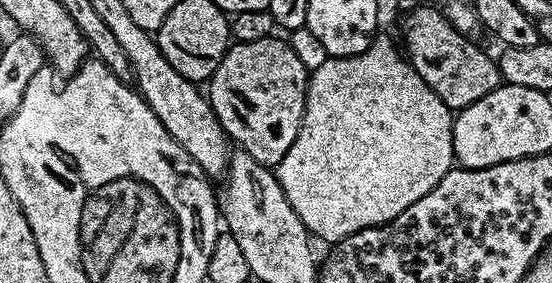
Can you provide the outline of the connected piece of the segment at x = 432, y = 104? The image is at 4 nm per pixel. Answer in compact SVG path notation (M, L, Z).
M372 42L369 50L359 55L348 55L346 57L329 57L320 68L310 72L307 85L307 103L303 106L303 123L299 126L297 137L285 153L285 157L274 168L274 173L279 179L281 189L289 201L291 208L301 217L301 221L307 226L308 231L316 240L324 239L327 245L340 243L342 239L348 239L354 231L364 231L366 227L378 227L380 223L387 223L393 217L397 217L413 201L425 197L439 183L439 179L445 170L443 164L444 151L451 145L451 124L453 112L450 107L421 81L421 77L411 67L406 58L395 56L395 51L387 43Z

